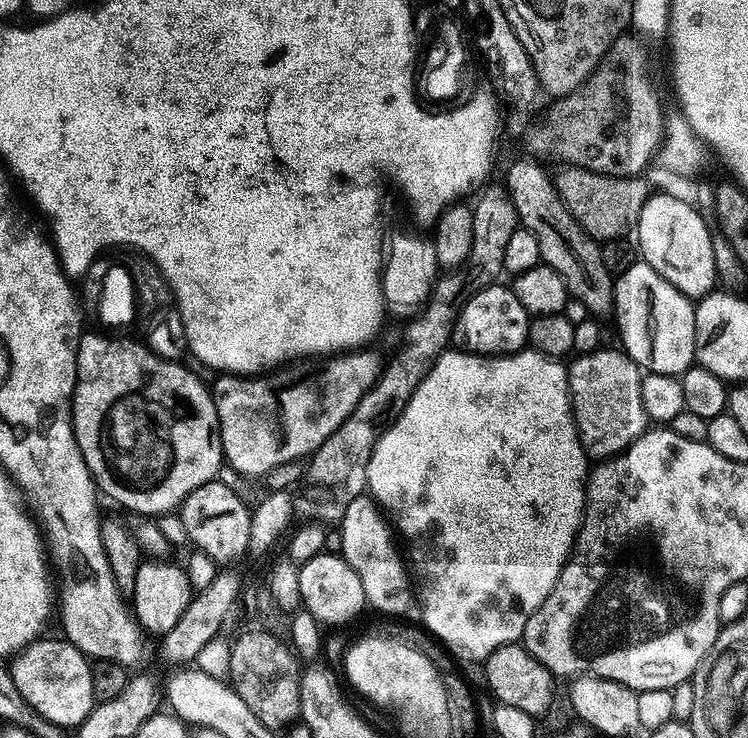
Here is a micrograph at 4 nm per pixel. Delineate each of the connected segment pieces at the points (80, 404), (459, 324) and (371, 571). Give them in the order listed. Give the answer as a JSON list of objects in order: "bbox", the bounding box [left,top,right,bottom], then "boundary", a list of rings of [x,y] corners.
[{"bbox":[72,330,225,518],"boundary":[[[92,330],[85,331],[80,337],[78,358],[76,359],[76,385],[72,391],[72,429],[74,438],[78,442],[78,450],[82,450],[82,458],[95,480],[97,489],[104,492],[116,504],[137,512],[140,516],[153,516],[159,518],[165,514],[172,514],[183,504],[184,499],[198,486],[206,486],[206,482],[217,479],[221,475],[220,464],[225,463],[222,442],[220,441],[220,423],[218,410],[214,406],[212,389],[207,383],[203,384],[183,363],[175,360],[163,360],[148,349],[147,343],[136,340],[111,340],[108,336],[99,336]]]},{"bbox":[455,282,528,356],"boundary":[[[497,282],[489,284],[467,302],[456,319],[455,339],[460,340],[459,347],[465,352],[475,352],[478,356],[510,356],[521,351],[528,344],[528,311],[518,302],[511,287]]]},{"bbox":[338,495,414,616],"boundary":[[[371,495],[354,498],[354,502],[346,506],[338,528],[341,548],[339,551],[344,561],[354,570],[354,574],[358,574],[358,582],[362,582],[367,607],[377,608],[388,616],[400,616],[408,607],[413,607],[414,589],[410,583],[409,569],[402,559],[401,549],[396,549],[396,544],[392,541],[394,532],[385,513]]]}]

